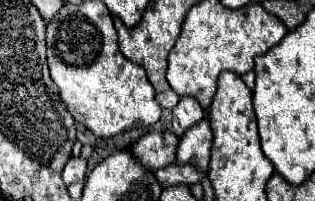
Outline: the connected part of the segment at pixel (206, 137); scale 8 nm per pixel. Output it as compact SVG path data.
M206 116L196 126L188 128L186 134L180 138L176 164L196 164L200 166L200 170L208 170L210 146L212 146L212 128Z

